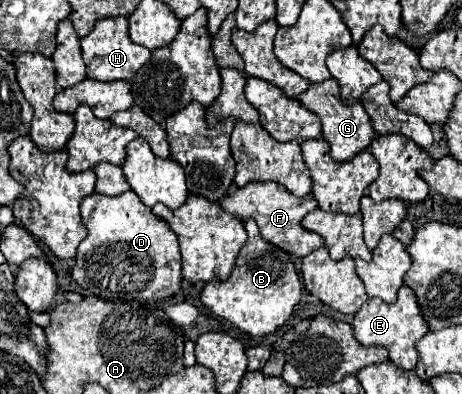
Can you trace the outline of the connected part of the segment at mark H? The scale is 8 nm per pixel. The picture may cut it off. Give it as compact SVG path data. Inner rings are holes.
M116 16L116 18L104 18L94 24L94 30L80 40L82 56L86 62L86 74L92 80L98 82L112 82L112 80L130 80L134 78L136 70L146 64L150 58L150 50L144 46L138 46L128 36L128 18Z

